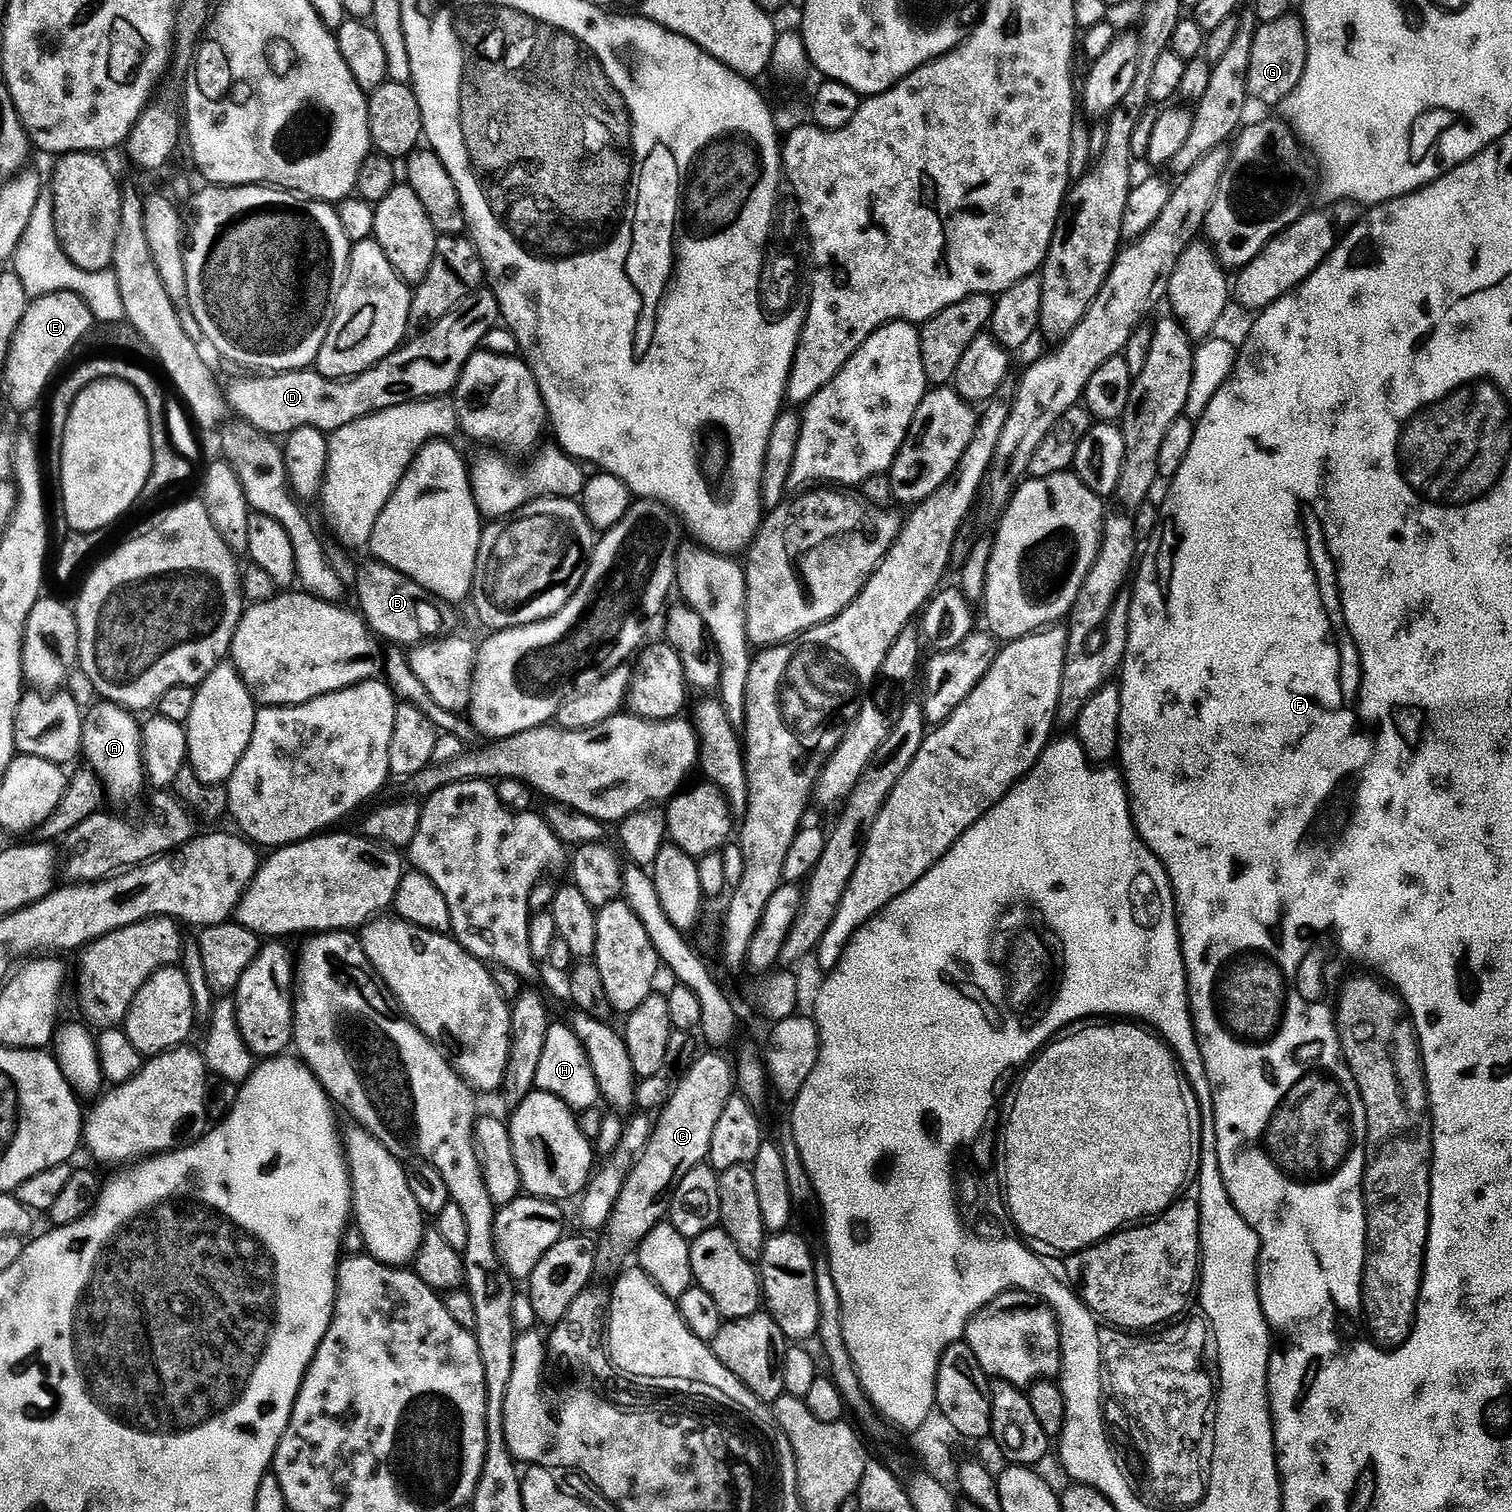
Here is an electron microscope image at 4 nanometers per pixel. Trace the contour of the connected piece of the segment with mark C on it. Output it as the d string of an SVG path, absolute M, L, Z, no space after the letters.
M719 1051L704 1052L688 1068L680 1085L671 1089L668 1102L655 1121L652 1137L644 1151L636 1157L636 1165L630 1170L622 1186L622 1194L608 1219L606 1235L612 1248L635 1249L655 1228L661 1227L668 1215L666 1197L690 1170L701 1167L707 1161L710 1138L714 1138L714 1126L722 1118L726 1102L734 1095L734 1064L719 1056Z

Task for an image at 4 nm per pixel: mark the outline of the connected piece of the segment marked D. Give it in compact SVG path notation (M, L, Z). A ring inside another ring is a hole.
M481 286L437 324L416 337L413 335L385 360L362 374L348 380L331 380L315 370L244 374L241 380L226 388L228 407L241 421L265 435L286 438L302 426L314 426L331 434L375 412L411 404L414 400L444 398L460 381L466 362L483 345L480 343L484 335L500 319L498 298L491 287Z

